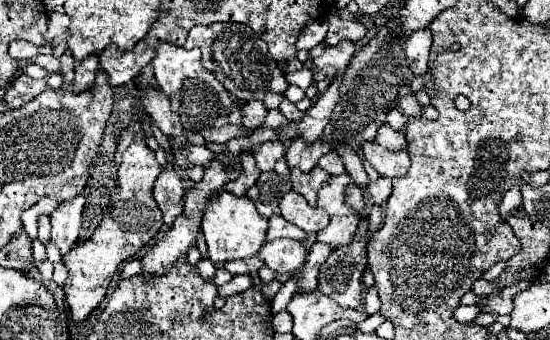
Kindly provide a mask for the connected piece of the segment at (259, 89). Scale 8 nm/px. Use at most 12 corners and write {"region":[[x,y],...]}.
{"region":[[239,23],[193,27],[187,49],[245,103],[285,93],[265,41]]}

